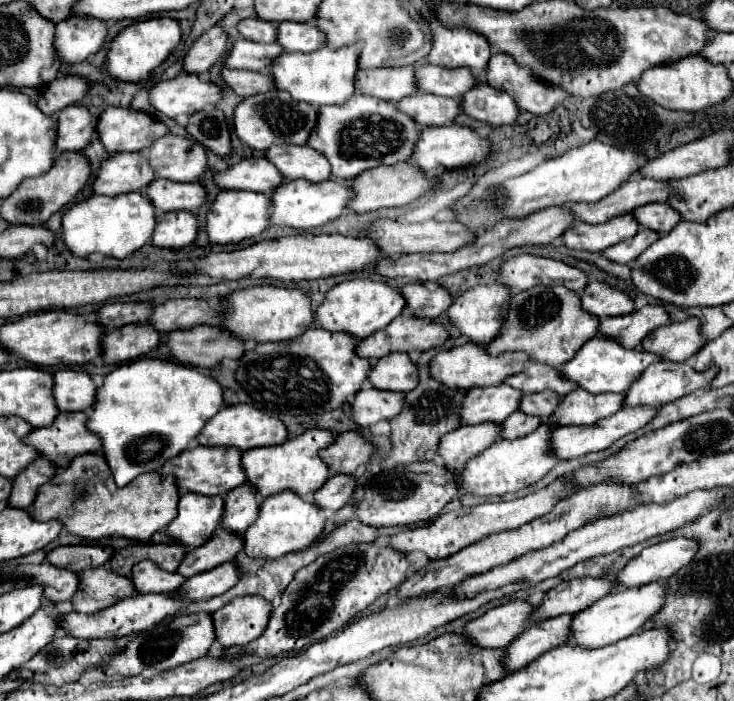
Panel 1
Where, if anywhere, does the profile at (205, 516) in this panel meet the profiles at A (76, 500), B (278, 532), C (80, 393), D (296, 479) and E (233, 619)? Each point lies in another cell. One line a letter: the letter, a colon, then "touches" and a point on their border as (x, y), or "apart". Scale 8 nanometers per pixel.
A: touches (176, 514)
B: apart
C: apart
D: apart
E: apart

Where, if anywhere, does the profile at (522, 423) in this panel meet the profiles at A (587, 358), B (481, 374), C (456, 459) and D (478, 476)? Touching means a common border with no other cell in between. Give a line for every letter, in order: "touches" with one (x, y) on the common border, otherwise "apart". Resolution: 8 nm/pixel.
A: apart
B: apart
C: touches (500, 431)
D: touches (522, 436)

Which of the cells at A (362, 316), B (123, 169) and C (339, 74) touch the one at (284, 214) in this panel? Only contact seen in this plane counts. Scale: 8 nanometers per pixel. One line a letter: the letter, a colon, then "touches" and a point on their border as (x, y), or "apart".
A: apart
B: apart
C: apart

